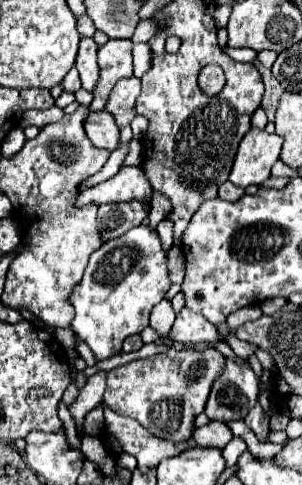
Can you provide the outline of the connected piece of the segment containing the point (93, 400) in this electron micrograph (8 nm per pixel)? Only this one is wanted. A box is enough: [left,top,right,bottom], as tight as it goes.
[70,371,106,425]

